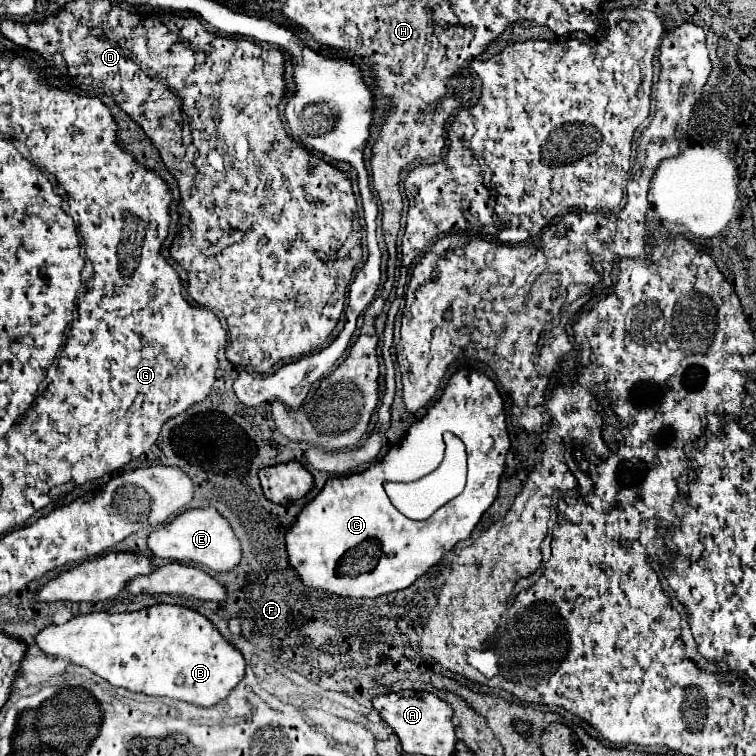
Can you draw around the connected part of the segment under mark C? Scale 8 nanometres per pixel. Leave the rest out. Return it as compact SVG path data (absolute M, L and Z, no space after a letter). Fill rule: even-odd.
M466 366L460 368L448 380L440 400L426 412L422 420L414 422L408 428L408 434L398 444L394 444L378 464L372 464L364 472L330 478L324 490L310 504L302 508L296 524L286 534L290 564L294 564L294 570L300 574L304 586L328 590L338 596L376 598L382 594L408 588L414 580L426 574L428 568L434 566L448 550L452 550L460 540L470 538L474 526L478 524L482 514L492 506L492 502L498 496L498 484L504 472L508 448L510 448L510 436L508 436L508 426L506 426L506 410L504 410L504 400L496 384L478 370L472 370ZM446 430L454 432L466 444L468 484L464 492L460 494L460 498L436 510L436 514L432 514L428 520L422 520L422 522L408 520L394 506L390 506L390 500L382 484L388 480L412 482L412 480L422 478L424 474L430 474L430 470L436 470L442 460L442 434Z

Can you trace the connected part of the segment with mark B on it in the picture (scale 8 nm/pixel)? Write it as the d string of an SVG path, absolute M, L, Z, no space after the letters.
M154 604L138 612L128 614L80 614L62 626L48 626L36 636L36 644L42 652L54 658L68 658L78 666L92 670L94 674L106 678L110 684L126 688L130 692L166 696L174 700L184 700L202 708L216 706L222 702L244 678L244 658L238 648L234 648L218 628L200 612L184 606Z

